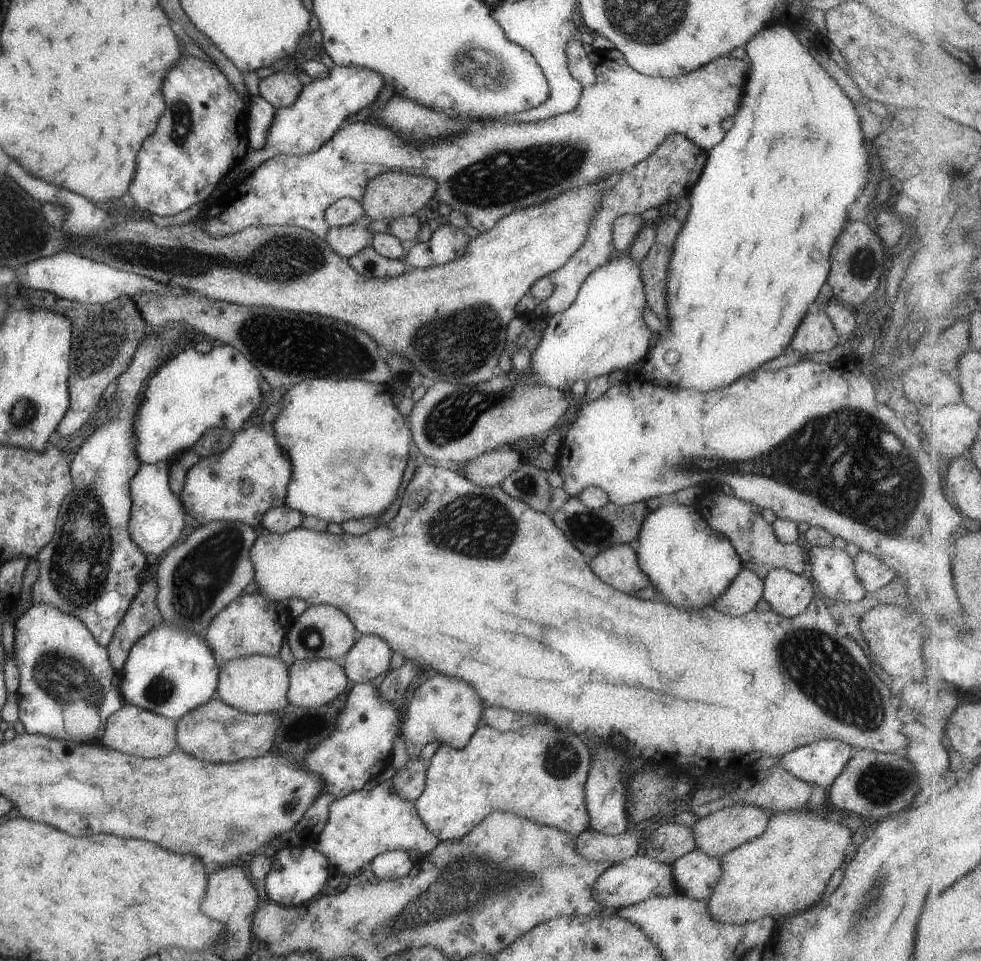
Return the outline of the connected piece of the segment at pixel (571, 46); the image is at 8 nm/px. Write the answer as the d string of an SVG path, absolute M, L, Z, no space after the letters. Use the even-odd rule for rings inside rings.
M575 26L573 38L565 46L565 58L567 70L572 78L575 78L581 87L591 86L595 82L593 73L594 56L586 55L580 42L579 27Z

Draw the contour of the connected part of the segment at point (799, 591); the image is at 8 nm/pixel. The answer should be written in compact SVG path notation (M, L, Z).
M782 567L771 568L762 579L762 598L781 617L803 612L815 594L815 585L808 575L794 574Z

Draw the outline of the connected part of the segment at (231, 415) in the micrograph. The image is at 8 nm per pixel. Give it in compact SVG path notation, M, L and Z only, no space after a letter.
M224 343L222 346L213 346L207 353L199 353L191 348L171 356L146 381L139 416L135 418L134 426L135 453L139 462L169 462L175 455L192 449L195 442L210 428L223 428L235 432L244 427L243 422L247 422L257 404L261 404L259 396L263 396L263 384L259 384L259 380L261 376L257 368L246 360L243 354Z

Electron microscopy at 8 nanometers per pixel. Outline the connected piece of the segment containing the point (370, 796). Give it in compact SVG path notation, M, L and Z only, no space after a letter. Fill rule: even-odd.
M387 780L371 790L355 790L331 802L327 821L309 839L309 846L323 854L331 873L352 876L380 853L396 849L417 850L423 856L431 852L439 842L439 838L431 834L428 826L423 826L413 801L399 798L395 790L391 789L391 781Z

